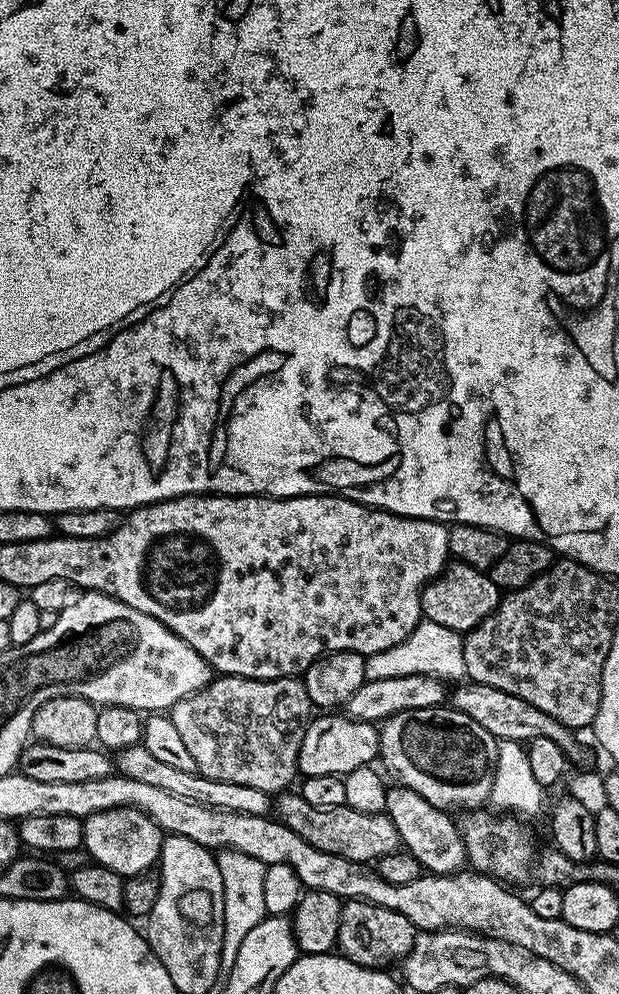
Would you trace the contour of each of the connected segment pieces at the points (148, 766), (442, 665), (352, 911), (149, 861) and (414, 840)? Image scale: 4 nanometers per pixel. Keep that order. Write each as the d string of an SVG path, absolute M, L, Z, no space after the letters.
M143 742L134 746L126 746L120 752L115 753L114 768L119 775L134 778L137 782L147 782L158 786L161 790L176 795L177 798L187 798L189 802L198 802L202 806L214 806L238 814L254 814L255 816L267 816L274 808L274 800L269 793L254 790L254 786L238 786L235 782L218 782L214 778L200 775L197 771L177 770L167 762L154 758L154 754L146 750Z
M421 619L420 625L405 640L398 642L398 646L390 646L390 650L376 652L366 659L366 680L402 678L406 674L439 676L445 682L463 681L466 676L464 636L446 630L446 626L438 626L438 622Z
M345 900L340 909L340 925L336 939L339 951L356 964L367 968L383 969L384 964L403 961L414 946L418 929L398 910L386 910L386 906L371 904L365 900Z
M134 808L102 810L98 814L83 817L84 842L82 847L89 852L95 863L114 870L122 877L147 872L159 861L160 847L164 845L165 833L146 814Z
M392 786L384 794L384 812L394 822L394 830L398 830L403 851L418 858L421 869L433 876L451 876L465 867L468 855L464 839L460 833L460 825L451 820L447 811L436 808L422 794L414 794L414 790Z

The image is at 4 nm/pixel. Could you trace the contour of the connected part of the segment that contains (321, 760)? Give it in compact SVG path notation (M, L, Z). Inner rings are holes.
M320 714L309 723L298 754L301 777L318 774L347 776L359 768L367 768L380 754L380 733L377 725L351 720L347 714ZM340 715L340 716L336 716ZM320 716L320 717L319 717Z

